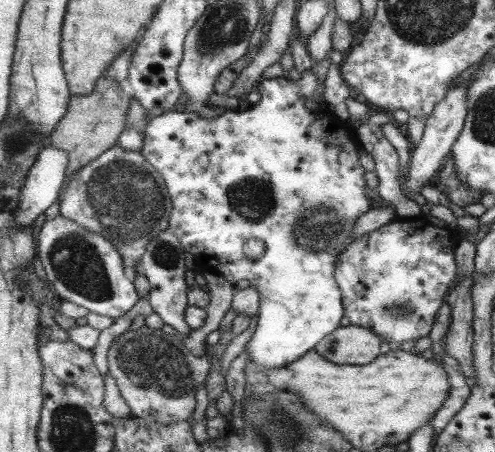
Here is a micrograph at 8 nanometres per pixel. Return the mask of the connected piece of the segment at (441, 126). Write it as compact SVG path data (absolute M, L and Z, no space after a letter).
M474 76L465 83L454 84L441 102L434 107L433 114L425 119L425 129L423 136L418 145L412 148L410 152L409 173L406 175L406 188L410 192L420 193L422 187L429 183L437 170L444 164L444 160L450 155L450 148L456 142L456 138L460 136L461 130L464 128L466 115L468 115L468 102L466 102L466 93L468 93L468 85L474 81Z

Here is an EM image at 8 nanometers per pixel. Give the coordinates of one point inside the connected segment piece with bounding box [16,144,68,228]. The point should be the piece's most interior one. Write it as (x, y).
(43, 185)

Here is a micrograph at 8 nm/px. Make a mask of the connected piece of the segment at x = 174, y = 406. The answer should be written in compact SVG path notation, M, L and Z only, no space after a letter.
M147 325L138 330L128 329L118 336L108 349L108 364L131 415L162 424L194 416L196 392L211 368L209 355L194 356L188 352L182 338Z

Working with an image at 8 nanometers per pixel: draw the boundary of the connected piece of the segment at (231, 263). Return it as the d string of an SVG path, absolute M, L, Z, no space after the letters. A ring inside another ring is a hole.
M286 77L273 79L262 78L257 84L256 93L260 100L256 105L244 105L238 110L228 109L222 115L216 115L212 119L200 116L194 111L165 111L150 119L146 126L145 144L140 152L147 158L148 163L165 180L169 196L173 204L173 213L170 216L170 231L178 238L180 245L188 254L189 260L199 270L214 272L226 278L233 286L240 280L248 280L249 286L256 286L260 294L260 307L257 326L251 340L246 344L244 351L250 355L250 361L268 369L285 367L297 361L308 352L312 351L325 336L332 334L340 327L340 320L345 316L345 306L342 301L340 287L334 278L334 268L338 262L338 256L345 249L344 244L353 236L357 220L366 215L370 209L370 198L366 196L366 182L364 182L364 168L358 160L358 148L354 128L350 128L348 122L332 116L332 112L324 112L327 103L324 99L324 82L318 80L306 80L301 78L298 82L290 82L290 86L284 86ZM306 102L316 104L318 108L306 108ZM250 239L258 239L266 247L263 254L253 256L247 251L247 243Z

